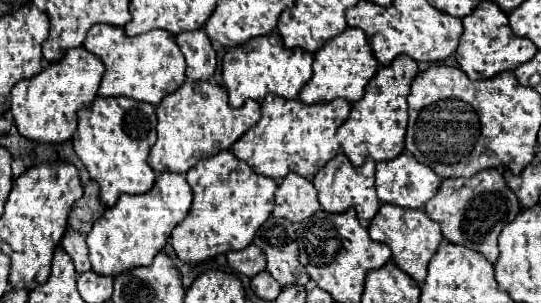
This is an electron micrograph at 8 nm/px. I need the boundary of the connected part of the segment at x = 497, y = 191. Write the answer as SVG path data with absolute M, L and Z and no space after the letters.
M485 169L469 179L443 179L437 193L425 203L425 213L441 225L443 237L451 243L483 253L491 263L497 261L497 237L501 229L521 211L517 195L507 187L497 169Z

